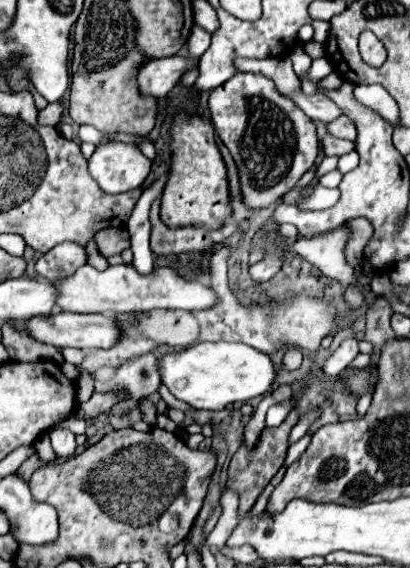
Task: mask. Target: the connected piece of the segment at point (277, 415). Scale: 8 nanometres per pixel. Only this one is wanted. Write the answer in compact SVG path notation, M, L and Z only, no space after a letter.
M289 398L289 400L281 402L281 404L271 406L271 408L269 408L269 412L267 412L265 424L267 424L267 426L279 426L279 424L285 420L285 416L291 412L291 408L293 408L293 404L295 404L295 402L297 402L295 398Z

